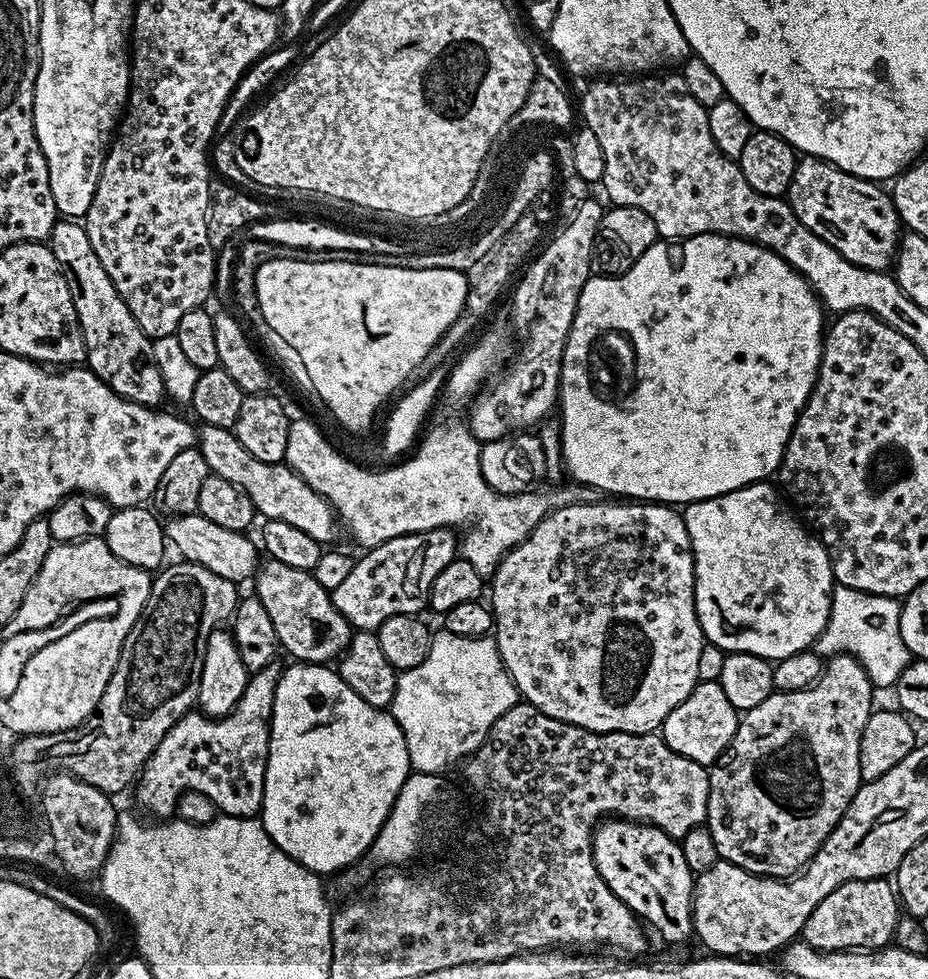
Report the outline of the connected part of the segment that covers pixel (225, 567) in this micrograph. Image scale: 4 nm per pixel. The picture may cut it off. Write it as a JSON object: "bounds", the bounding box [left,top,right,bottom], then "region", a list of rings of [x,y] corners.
{"bounds":[166,514,258,582],"region":[[[193,514],[191,516],[173,516],[166,524],[166,540],[169,545],[172,544],[181,552],[183,559],[189,564],[201,564],[206,566],[206,570],[210,570],[214,574],[218,574],[218,578],[226,578],[233,582],[241,582],[240,580],[251,581],[258,571],[258,559],[256,560],[256,548],[258,552],[258,544],[255,539],[251,540],[251,535],[243,532],[235,532],[234,530],[226,530],[223,526],[217,526],[215,522],[210,522],[210,518]]]}

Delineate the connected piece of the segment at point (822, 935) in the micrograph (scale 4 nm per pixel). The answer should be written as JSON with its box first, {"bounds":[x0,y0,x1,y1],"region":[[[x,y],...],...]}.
{"bounds":[802,879,902,952],"region":[[[891,879],[851,880],[814,906],[814,914],[804,923],[802,939],[823,952],[887,948],[893,943],[901,919],[902,905]]]}

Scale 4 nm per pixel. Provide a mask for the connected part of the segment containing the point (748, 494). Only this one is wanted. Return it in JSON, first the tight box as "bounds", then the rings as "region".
{"bounds":[682,482,834,662],"region":[[[768,482],[747,484],[745,488],[730,490],[721,496],[696,500],[692,504],[683,505],[682,515],[692,543],[692,557],[696,567],[696,613],[698,614],[700,628],[704,632],[705,641],[710,644],[717,644],[719,648],[724,649],[725,653],[749,652],[755,656],[761,656],[769,662],[775,662],[782,658],[790,658],[790,654],[809,651],[820,639],[820,635],[824,633],[826,622],[830,618],[834,581],[828,550],[820,543],[820,537],[813,534],[799,519],[796,521],[788,513],[789,505],[787,503],[784,505],[780,501],[781,493],[779,491],[776,493],[770,485],[771,483]]]}

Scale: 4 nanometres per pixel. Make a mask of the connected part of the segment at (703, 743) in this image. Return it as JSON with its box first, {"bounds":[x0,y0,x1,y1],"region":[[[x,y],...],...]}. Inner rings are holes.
{"bounds":[662,680,738,766],"region":[[[701,680],[681,704],[674,706],[662,725],[666,746],[682,758],[711,766],[720,759],[728,743],[734,738],[738,723],[738,709],[726,698],[726,690],[715,680]]]}

